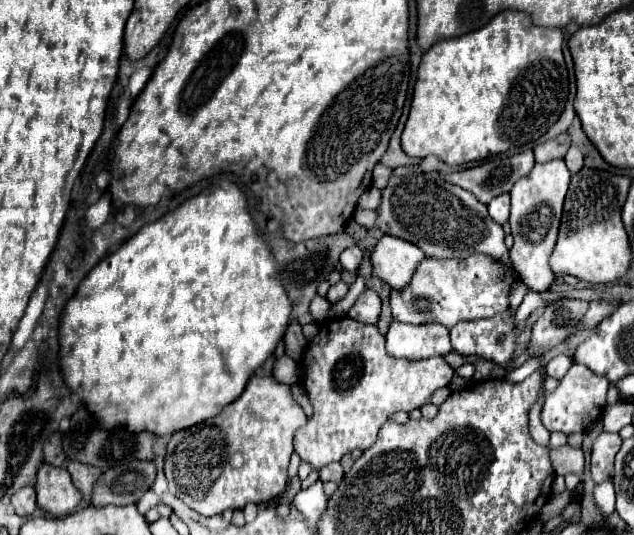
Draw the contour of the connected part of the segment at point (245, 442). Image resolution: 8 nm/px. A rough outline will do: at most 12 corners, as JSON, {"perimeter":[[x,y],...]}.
{"perimeter":[[252,375],[170,437],[170,491],[206,517],[278,497],[306,415]]}

